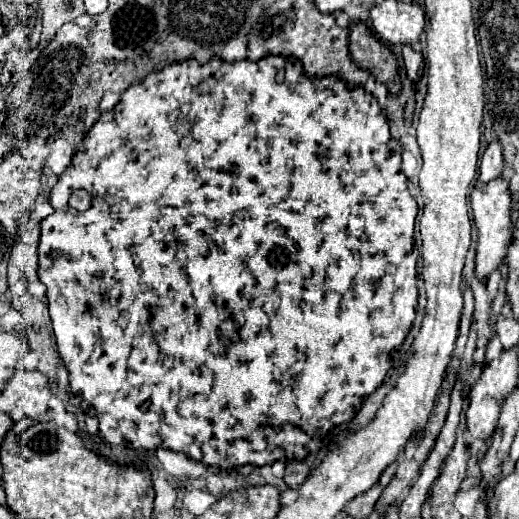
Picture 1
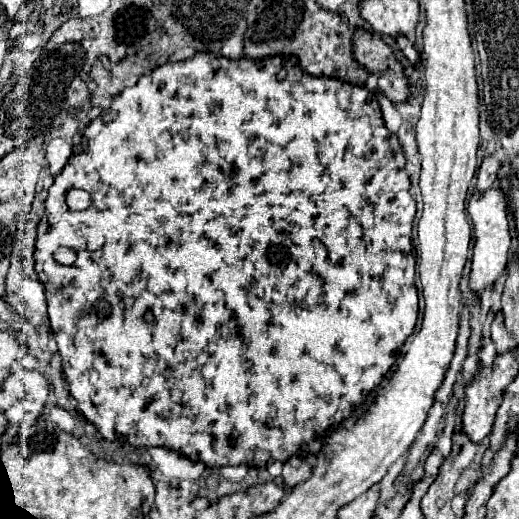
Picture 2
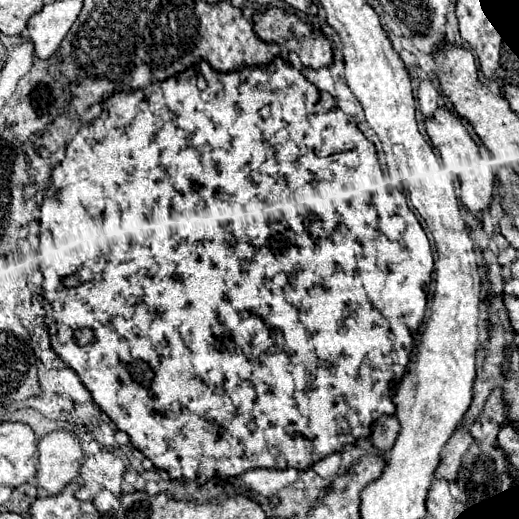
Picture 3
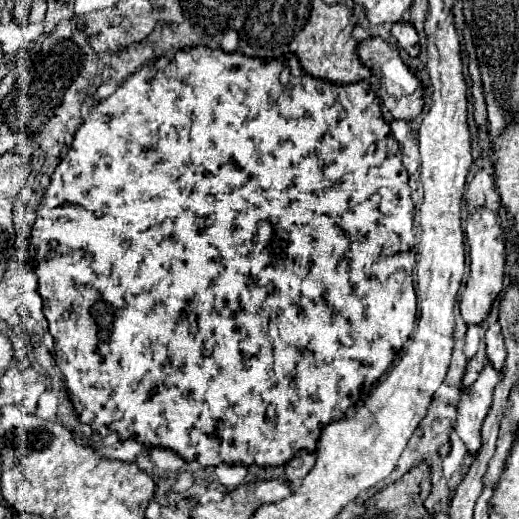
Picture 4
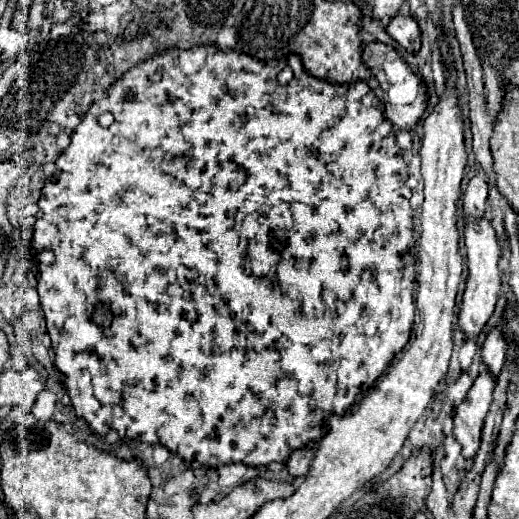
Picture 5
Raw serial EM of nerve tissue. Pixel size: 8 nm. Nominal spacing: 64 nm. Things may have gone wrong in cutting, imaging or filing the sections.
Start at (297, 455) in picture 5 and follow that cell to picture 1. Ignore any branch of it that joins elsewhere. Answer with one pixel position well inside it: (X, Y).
(296, 472)

